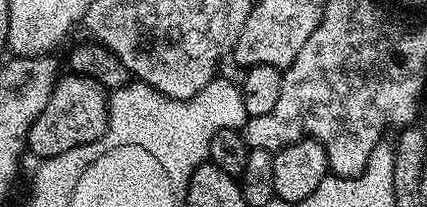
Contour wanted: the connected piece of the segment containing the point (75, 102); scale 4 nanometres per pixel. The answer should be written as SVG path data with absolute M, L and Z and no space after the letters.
M74 74L60 75L56 79L55 87L51 90L49 102L45 102L45 110L37 114L37 118L31 124L27 132L26 147L38 158L65 154L65 150L73 150L82 144L92 144L101 139L107 133L107 102L108 93L97 82L93 82L84 76Z

